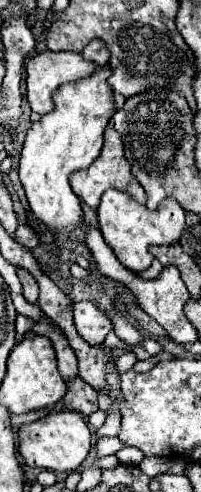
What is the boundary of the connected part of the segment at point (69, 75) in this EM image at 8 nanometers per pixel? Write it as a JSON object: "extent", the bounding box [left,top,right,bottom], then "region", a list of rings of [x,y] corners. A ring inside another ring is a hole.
{"extent":[26,52,96,114],"region":[[[40,52],[28,58],[26,62],[26,100],[32,108],[32,112],[48,114],[54,110],[52,94],[66,82],[76,82],[82,78],[88,78],[96,72],[96,64],[86,62],[80,54],[74,52]]]}

